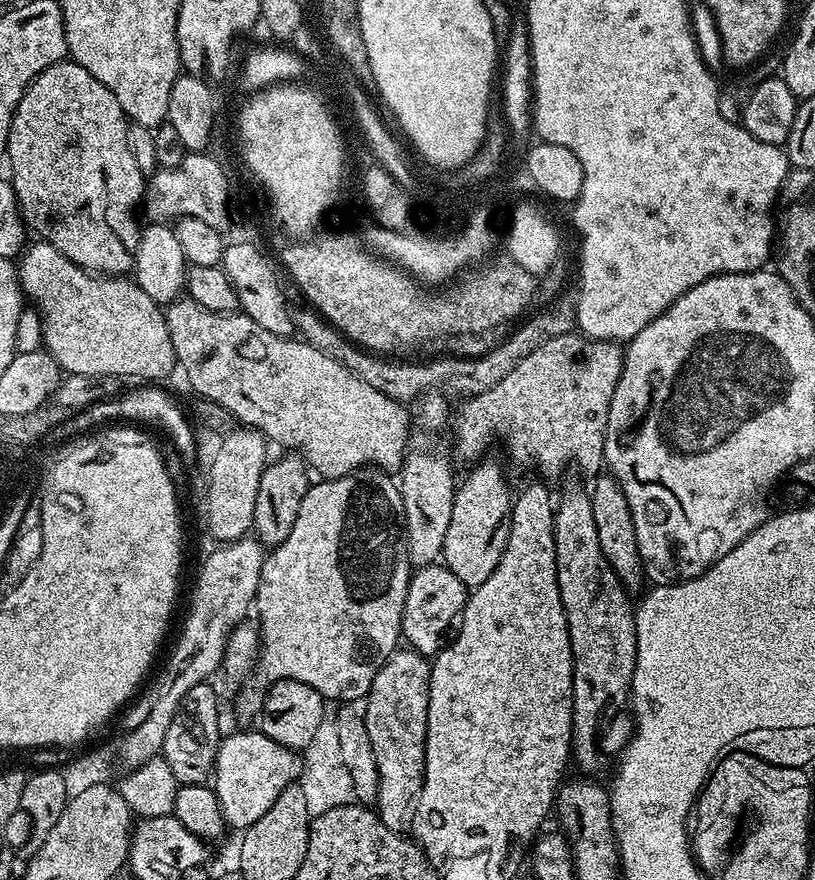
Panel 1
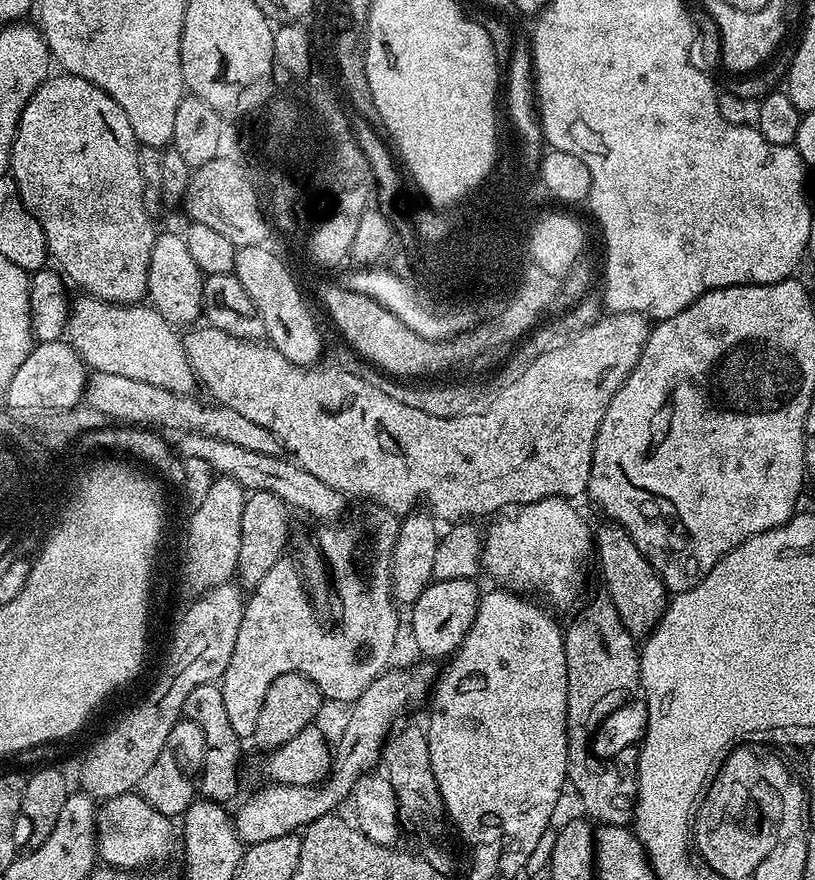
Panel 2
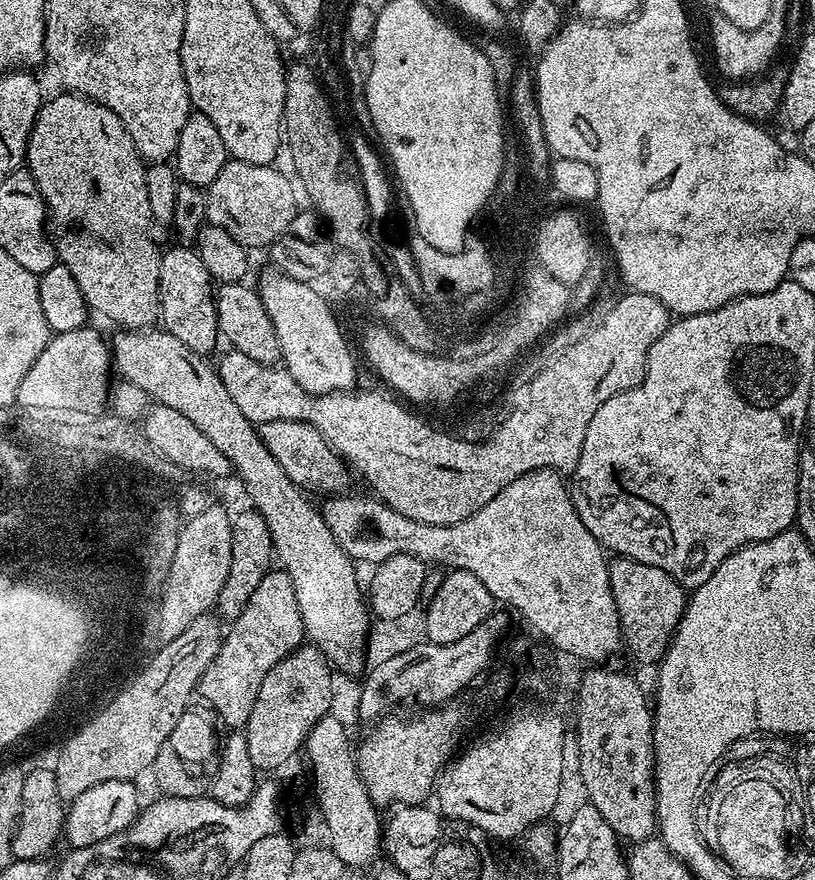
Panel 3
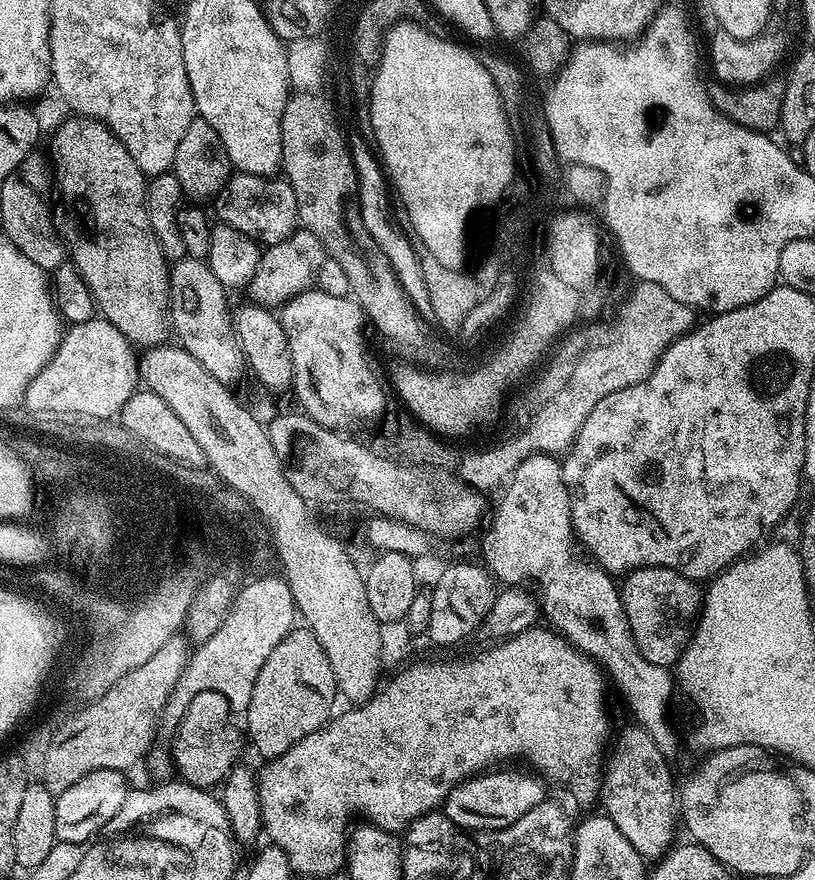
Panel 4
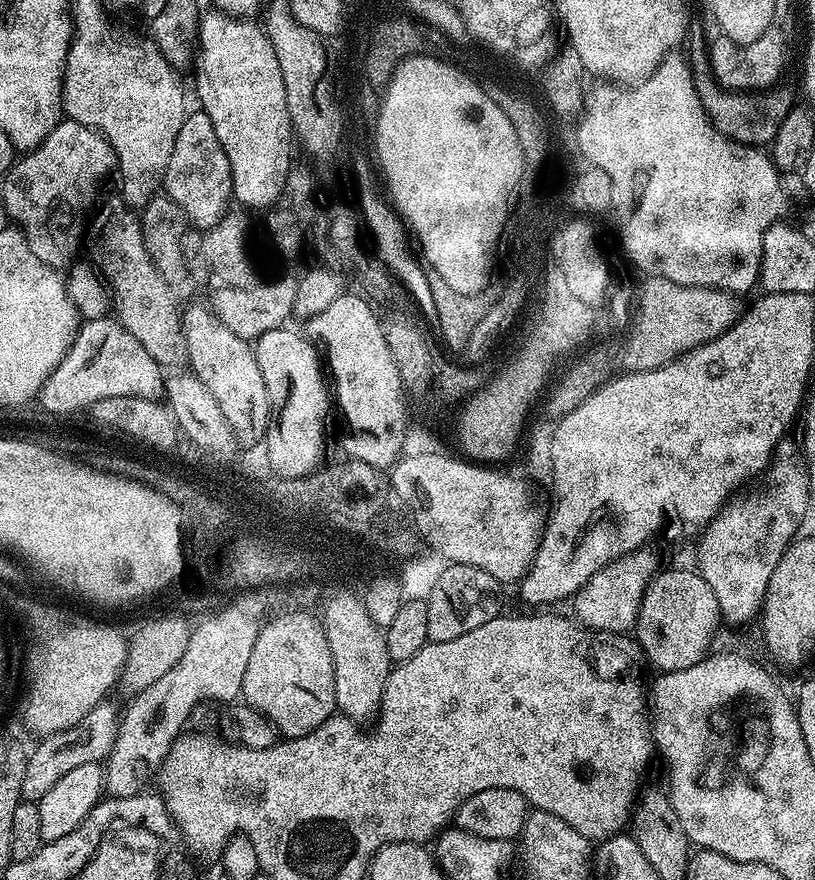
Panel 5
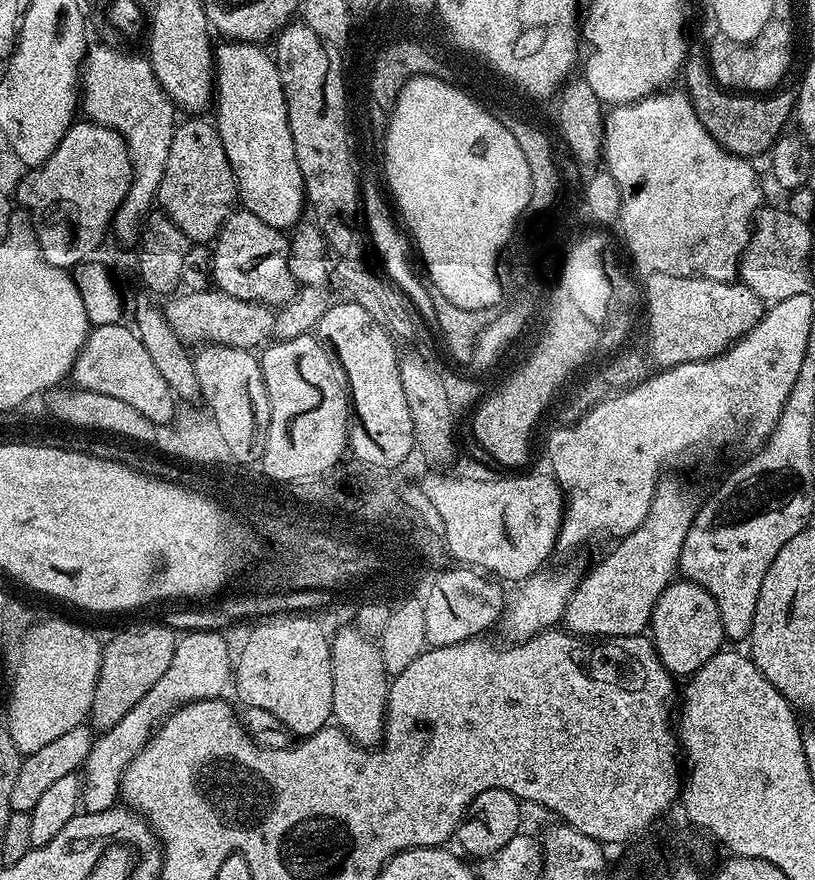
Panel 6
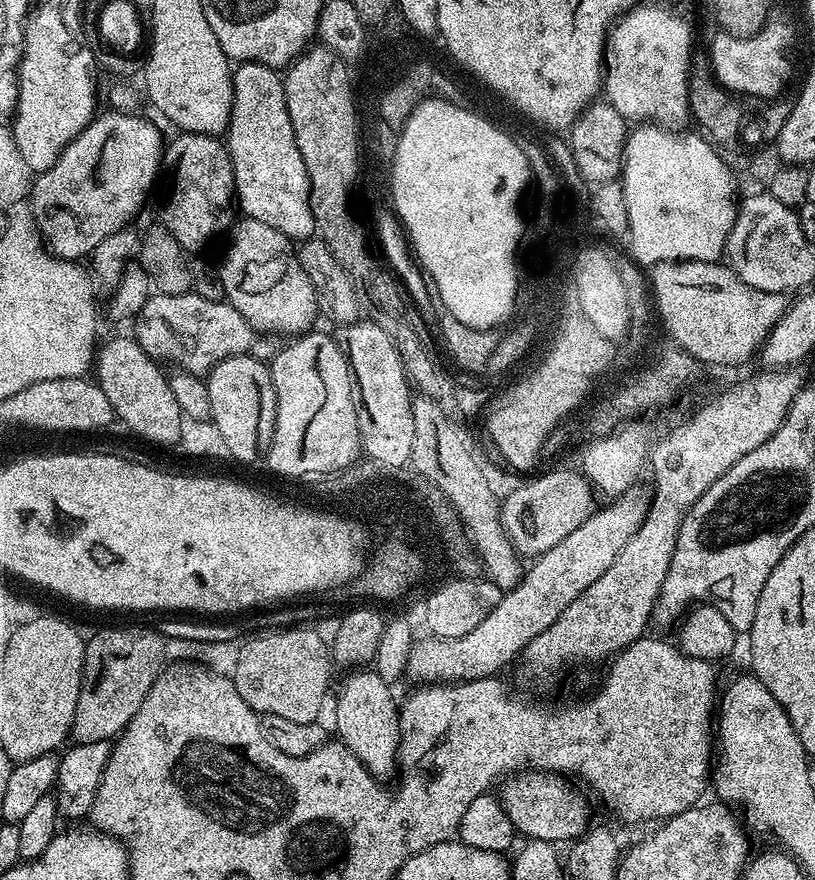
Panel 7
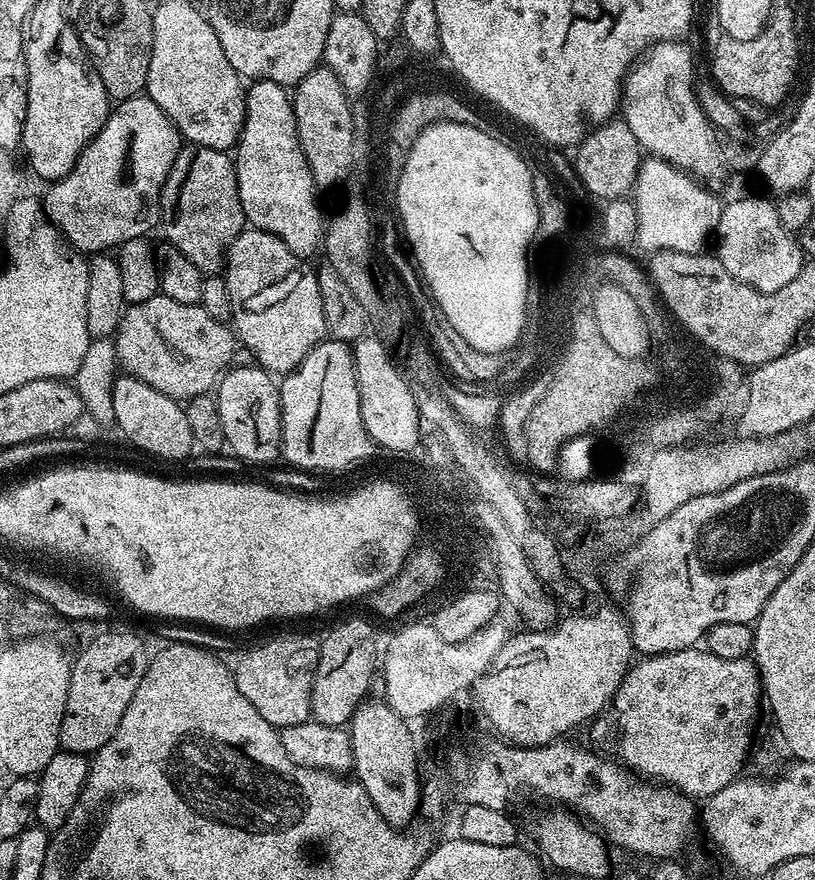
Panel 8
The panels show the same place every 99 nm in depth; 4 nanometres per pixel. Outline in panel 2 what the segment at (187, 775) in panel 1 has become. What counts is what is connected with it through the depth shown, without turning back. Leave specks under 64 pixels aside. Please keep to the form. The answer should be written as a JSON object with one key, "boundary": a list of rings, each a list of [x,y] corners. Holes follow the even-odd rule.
{"boundary":[[[213,682],[194,686],[184,703],[184,716],[199,724],[204,735],[204,762],[200,776],[198,792],[203,799],[229,802],[236,796],[240,788],[240,744],[242,738],[230,726],[230,718],[226,714],[226,702],[222,698],[219,683]]]}

